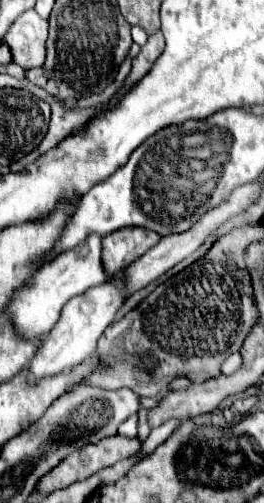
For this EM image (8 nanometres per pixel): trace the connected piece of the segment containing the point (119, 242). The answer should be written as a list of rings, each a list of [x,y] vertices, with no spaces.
[[[125,227],[103,237],[103,267],[107,275],[123,271],[161,239],[159,233],[145,227]]]

